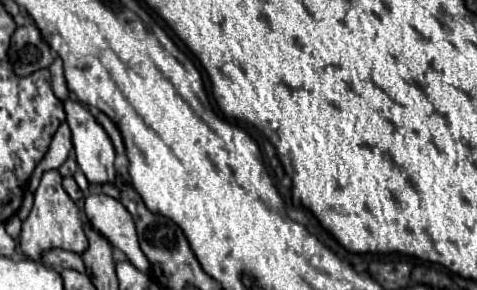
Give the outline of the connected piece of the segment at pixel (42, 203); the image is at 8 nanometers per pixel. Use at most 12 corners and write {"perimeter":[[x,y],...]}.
{"perimeter":[[59,170],[43,174],[19,244],[33,260],[51,248],[83,254],[81,212]]}

